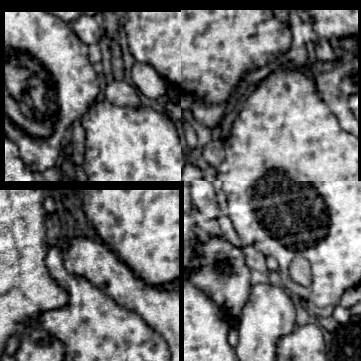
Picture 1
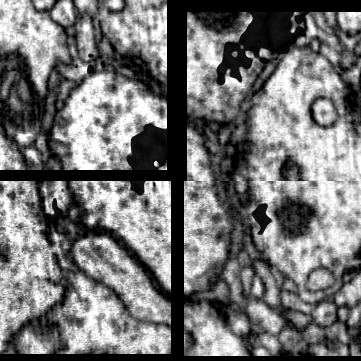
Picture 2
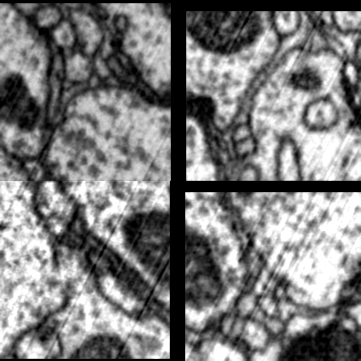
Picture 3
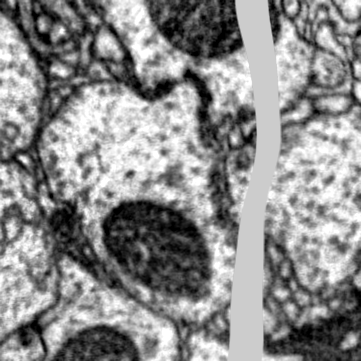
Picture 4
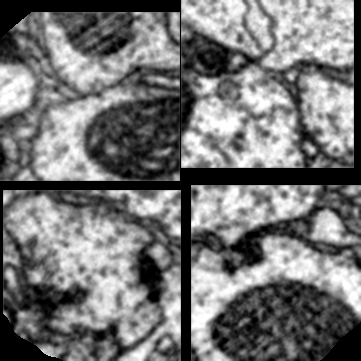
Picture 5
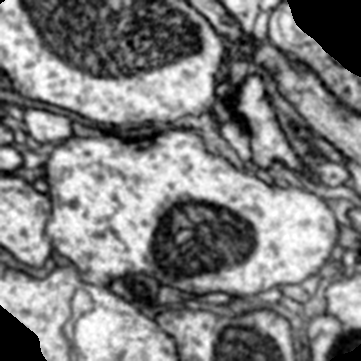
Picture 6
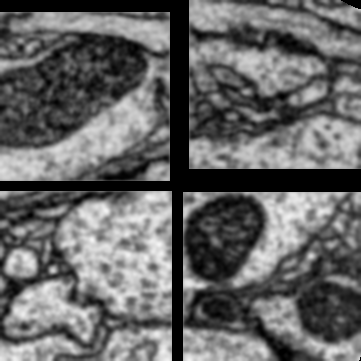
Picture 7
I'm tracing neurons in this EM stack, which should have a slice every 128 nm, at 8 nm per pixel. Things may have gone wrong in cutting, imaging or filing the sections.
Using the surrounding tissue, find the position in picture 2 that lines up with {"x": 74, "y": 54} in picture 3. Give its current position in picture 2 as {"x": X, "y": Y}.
{"x": 70, "y": 40}

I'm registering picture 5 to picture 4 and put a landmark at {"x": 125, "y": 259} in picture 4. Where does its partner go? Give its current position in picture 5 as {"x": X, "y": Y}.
{"x": 148, "y": 110}

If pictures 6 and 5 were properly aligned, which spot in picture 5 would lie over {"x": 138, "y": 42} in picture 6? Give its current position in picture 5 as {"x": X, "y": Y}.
{"x": 247, "y": 318}

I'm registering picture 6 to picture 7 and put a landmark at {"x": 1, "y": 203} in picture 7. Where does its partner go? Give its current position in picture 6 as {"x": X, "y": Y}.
{"x": 28, "y": 104}

